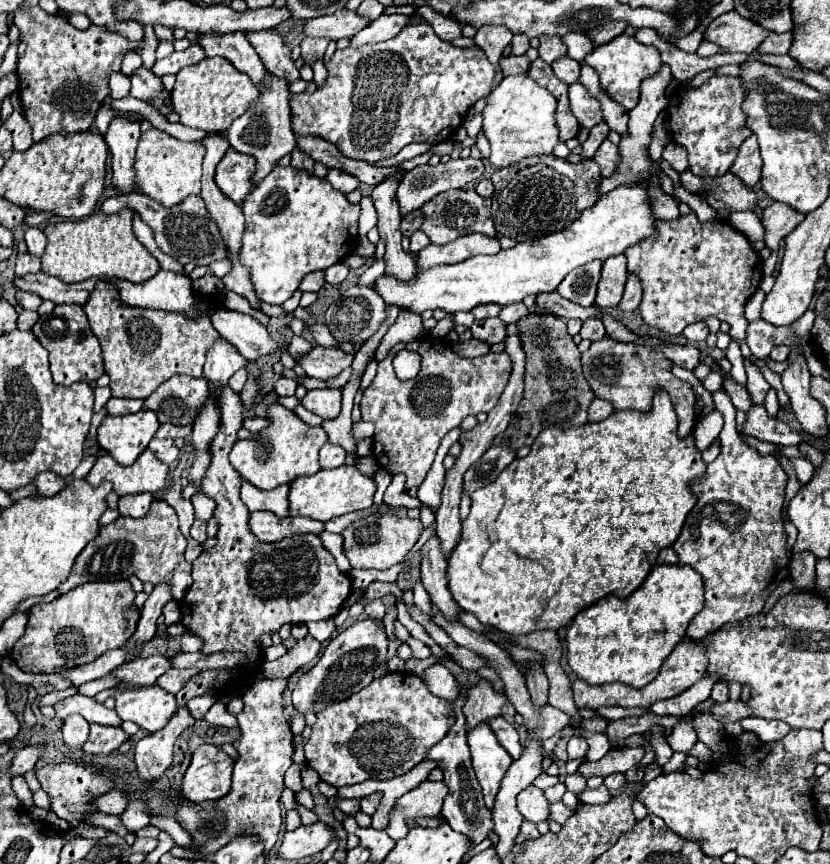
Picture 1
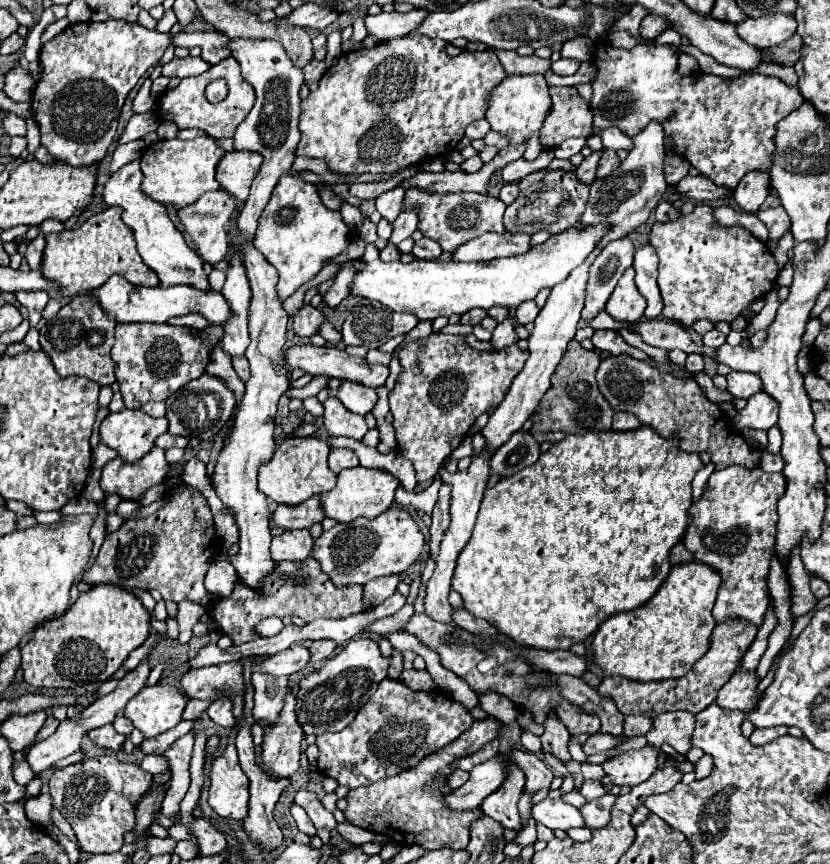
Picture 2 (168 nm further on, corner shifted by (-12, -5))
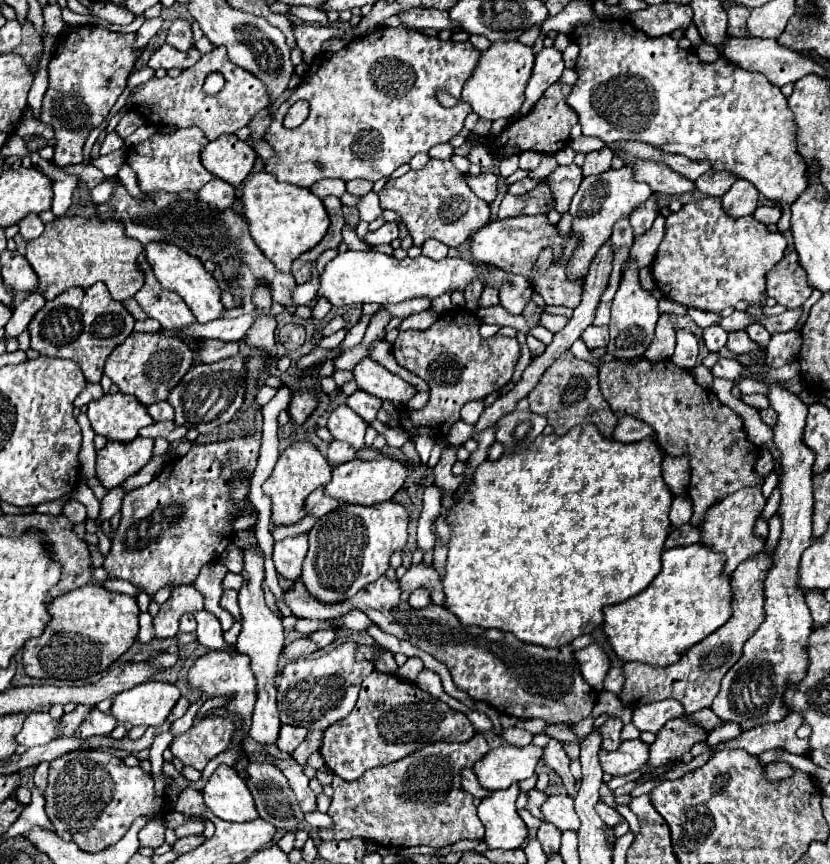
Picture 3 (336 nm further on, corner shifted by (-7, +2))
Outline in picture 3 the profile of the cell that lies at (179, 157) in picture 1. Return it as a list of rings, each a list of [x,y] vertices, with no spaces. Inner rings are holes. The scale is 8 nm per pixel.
[[[184,128],[176,130],[174,134],[154,134],[148,140],[136,144],[128,152],[128,164],[138,174],[138,184],[142,192],[184,192],[194,190],[198,192],[210,178],[214,178],[200,162],[200,152],[208,140],[202,136],[200,128]]]

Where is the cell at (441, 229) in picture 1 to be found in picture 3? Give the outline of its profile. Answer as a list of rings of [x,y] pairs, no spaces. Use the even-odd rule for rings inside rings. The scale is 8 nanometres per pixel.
[[[428,160],[422,170],[410,170],[396,180],[388,180],[378,196],[382,210],[394,210],[402,216],[416,246],[434,238],[458,248],[490,220],[490,206],[470,190],[462,172],[450,160]]]

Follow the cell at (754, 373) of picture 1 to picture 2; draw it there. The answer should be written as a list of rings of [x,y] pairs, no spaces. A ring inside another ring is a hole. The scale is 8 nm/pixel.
[[[759,391],[753,395],[753,399],[747,401],[747,407],[743,411],[737,411],[735,427],[753,427],[753,429],[769,429],[777,423],[779,415],[779,403],[771,399],[765,391]]]

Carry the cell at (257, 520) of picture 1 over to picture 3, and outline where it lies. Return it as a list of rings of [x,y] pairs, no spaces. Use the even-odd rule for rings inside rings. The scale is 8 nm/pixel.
[[[298,534],[294,538],[284,538],[280,542],[274,542],[274,564],[276,572],[290,580],[296,582],[302,572],[302,562],[308,550],[308,536]]]

